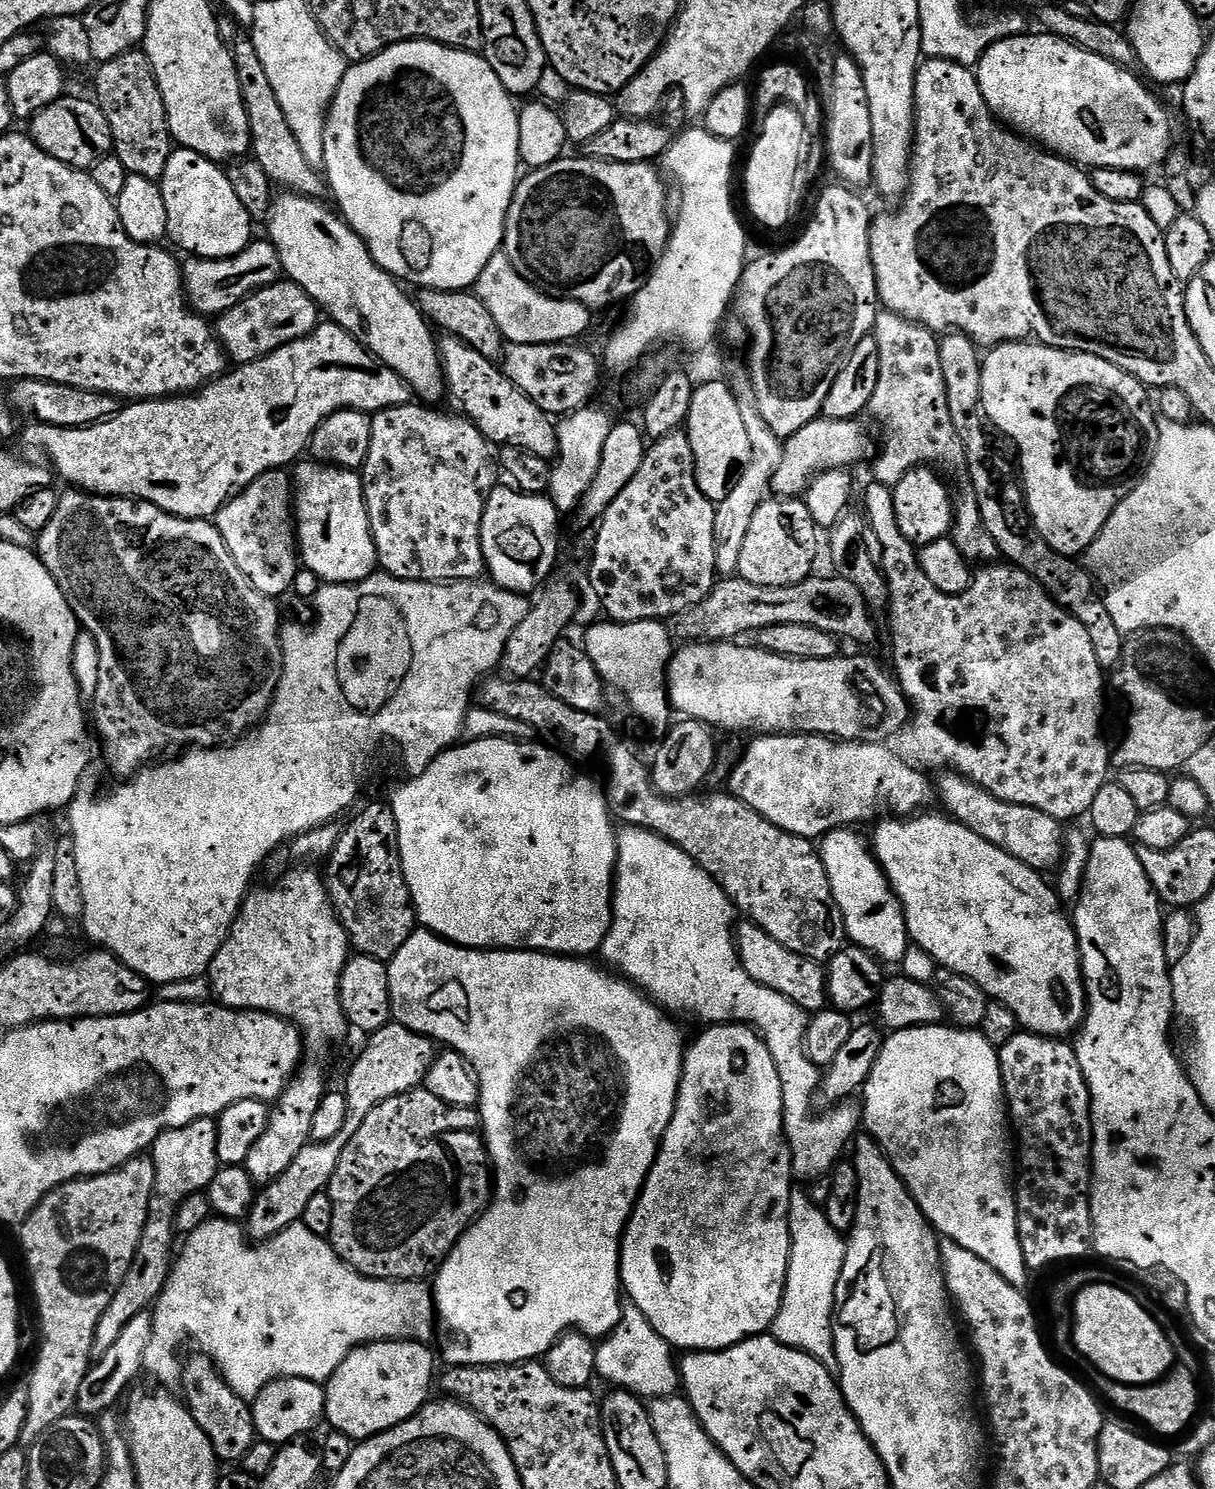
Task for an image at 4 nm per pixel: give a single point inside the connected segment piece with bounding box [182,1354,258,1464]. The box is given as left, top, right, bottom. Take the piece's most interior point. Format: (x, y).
(227, 1420)

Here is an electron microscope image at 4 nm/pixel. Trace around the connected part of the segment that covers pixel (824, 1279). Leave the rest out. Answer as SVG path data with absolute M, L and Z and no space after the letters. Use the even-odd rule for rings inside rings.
M796 1190L792 1193L792 1201L788 1211L788 1225L792 1235L792 1253L788 1259L788 1277L784 1287L784 1297L772 1323L770 1335L788 1348L797 1348L798 1351L805 1352L807 1356L813 1356L818 1363L826 1366L829 1372L836 1374L839 1373L840 1367L834 1346L832 1321L836 1311L836 1287L844 1265L846 1240L841 1233L834 1230L834 1226L830 1226L827 1211L821 1205L815 1204L809 1193L804 1190L802 1192Z

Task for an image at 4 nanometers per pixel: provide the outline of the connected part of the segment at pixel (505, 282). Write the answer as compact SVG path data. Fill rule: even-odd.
M497 254L486 262L474 285L476 297L490 310L494 322L502 330L505 341L514 344L563 344L576 342L592 324L593 313L584 304L573 300L558 300L535 288L522 278L507 256Z

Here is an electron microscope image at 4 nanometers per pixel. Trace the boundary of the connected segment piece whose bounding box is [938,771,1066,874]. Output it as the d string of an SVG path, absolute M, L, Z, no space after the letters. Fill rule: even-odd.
M945 771L938 780L938 798L944 802L945 811L951 819L959 824L966 824L978 833L986 842L1004 849L1018 862L1035 868L1037 872L1047 873L1047 868L1055 869L1063 861L1066 832L1061 821L1037 808L1011 804L999 800L992 792L978 787L974 781L968 780L957 772Z

